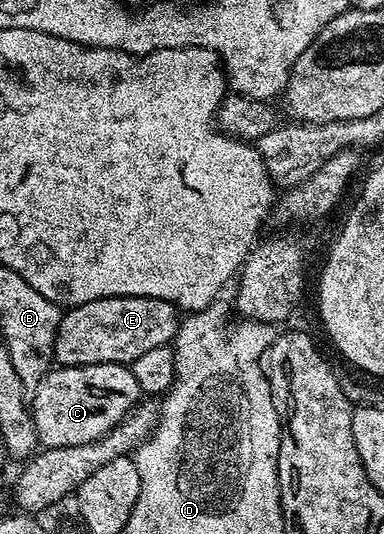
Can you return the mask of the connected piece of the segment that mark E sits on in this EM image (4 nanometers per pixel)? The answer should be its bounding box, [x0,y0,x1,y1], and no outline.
[54,296,180,368]

